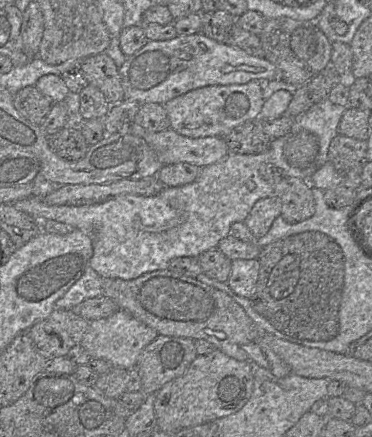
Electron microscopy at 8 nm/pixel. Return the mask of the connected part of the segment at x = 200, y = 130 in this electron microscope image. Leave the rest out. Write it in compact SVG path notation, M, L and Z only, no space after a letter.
M250 81L240 85L205 86L175 97L163 105L170 120L170 128L189 138L224 138L240 124L259 119L264 103L263 84Z

